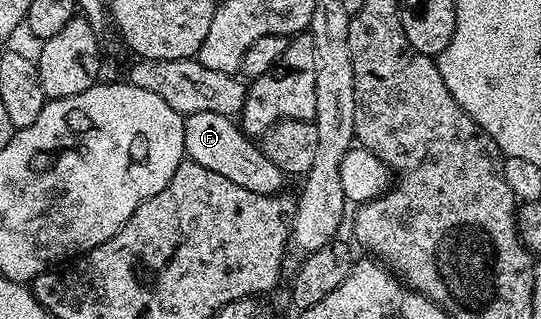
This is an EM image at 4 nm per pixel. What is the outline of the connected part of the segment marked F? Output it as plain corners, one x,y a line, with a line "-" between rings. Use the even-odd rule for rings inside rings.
195,112
185,117
184,149
186,158
209,171
223,175
236,186
255,194
274,196
282,189
285,174
271,162
260,146
251,141
235,124
232,118
215,112

